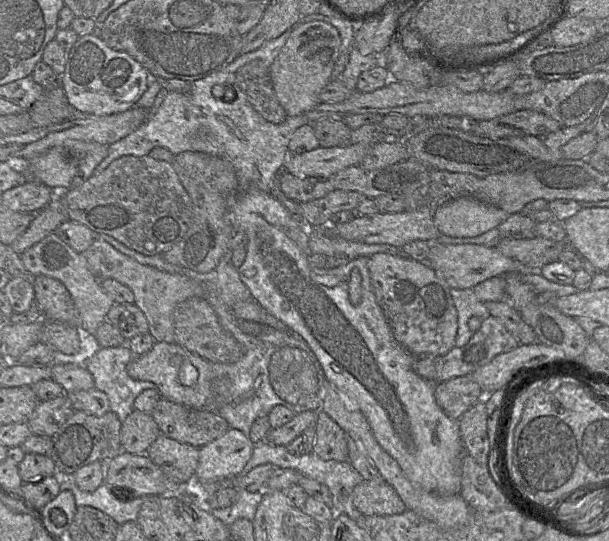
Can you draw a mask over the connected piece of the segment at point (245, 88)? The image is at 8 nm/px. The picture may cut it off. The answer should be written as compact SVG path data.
M252 61L244 65L236 73L234 83L229 86L232 87L230 91L232 92L233 96L236 97L237 89L241 89L246 94L249 103L265 120L274 124L281 124L285 121L287 114L274 93L269 69L266 68L261 62Z

